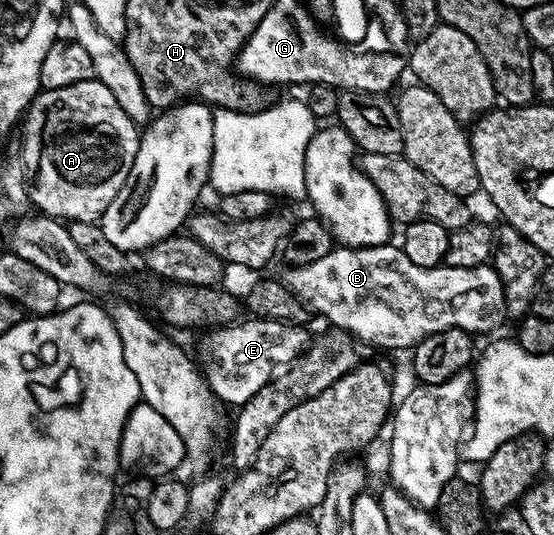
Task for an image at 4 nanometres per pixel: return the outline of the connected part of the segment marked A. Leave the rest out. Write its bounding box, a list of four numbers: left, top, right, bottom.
[19,79,142,223]

